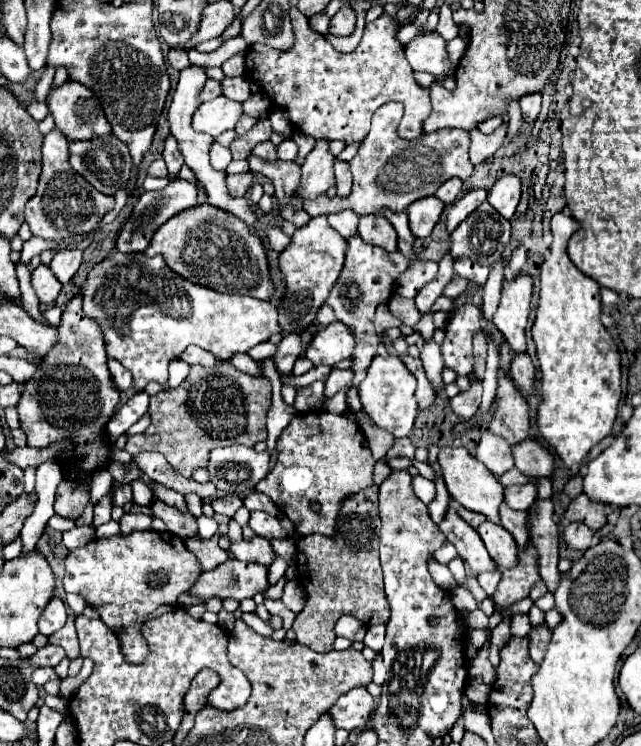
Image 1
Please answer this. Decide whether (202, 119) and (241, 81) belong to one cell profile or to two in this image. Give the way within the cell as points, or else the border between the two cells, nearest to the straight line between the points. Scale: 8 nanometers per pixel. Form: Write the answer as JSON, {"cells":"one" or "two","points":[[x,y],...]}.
{"cells":"two","points":[[222,95],[226,96],[227,98],[230,98],[231,100],[236,100],[237,102],[241,103]]}

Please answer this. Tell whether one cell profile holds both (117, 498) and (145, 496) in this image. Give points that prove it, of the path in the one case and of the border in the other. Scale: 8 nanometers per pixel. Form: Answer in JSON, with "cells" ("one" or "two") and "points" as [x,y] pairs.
{"cells":"two","points":[[130,484],[132,488],[133,501]]}

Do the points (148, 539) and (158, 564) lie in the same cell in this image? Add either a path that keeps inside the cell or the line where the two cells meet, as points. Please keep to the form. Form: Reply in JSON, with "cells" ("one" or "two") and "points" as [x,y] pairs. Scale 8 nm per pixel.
{"cells":"one","points":[[153,551]]}

